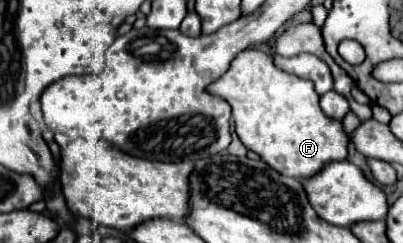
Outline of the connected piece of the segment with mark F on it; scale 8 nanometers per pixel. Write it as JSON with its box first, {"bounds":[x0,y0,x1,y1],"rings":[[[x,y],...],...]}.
{"bounds":[209,51,349,179],"rings":[[[241,51],[231,63],[231,69],[209,85],[209,91],[223,97],[233,107],[235,131],[241,143],[281,175],[309,179],[327,163],[347,159],[349,135],[341,121],[323,113],[313,83],[279,71],[273,59],[263,51]]]}

